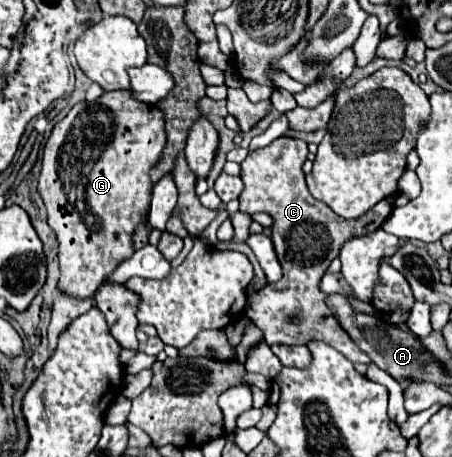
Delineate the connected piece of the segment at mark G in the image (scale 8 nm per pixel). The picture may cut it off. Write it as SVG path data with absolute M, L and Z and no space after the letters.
M107 91L89 105L81 101L59 123L55 123L45 145L39 193L49 213L49 227L55 231L59 243L57 257L61 277L57 291L77 299L87 299L119 263L133 255L131 235L145 219L151 203L149 169L159 161L165 141L163 113L155 105L135 101L131 91Z

